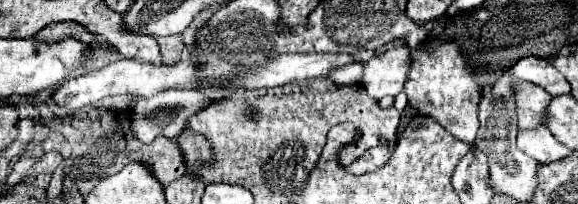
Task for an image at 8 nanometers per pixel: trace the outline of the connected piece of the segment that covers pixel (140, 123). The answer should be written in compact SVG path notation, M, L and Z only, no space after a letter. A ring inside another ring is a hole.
M170 89L159 92L152 98L135 98L135 109L130 110L135 137L150 144L156 136L168 136L178 138L186 126L192 114L196 114L202 107L209 105L210 99L200 90L176 90ZM172 94L172 96L170 96Z

